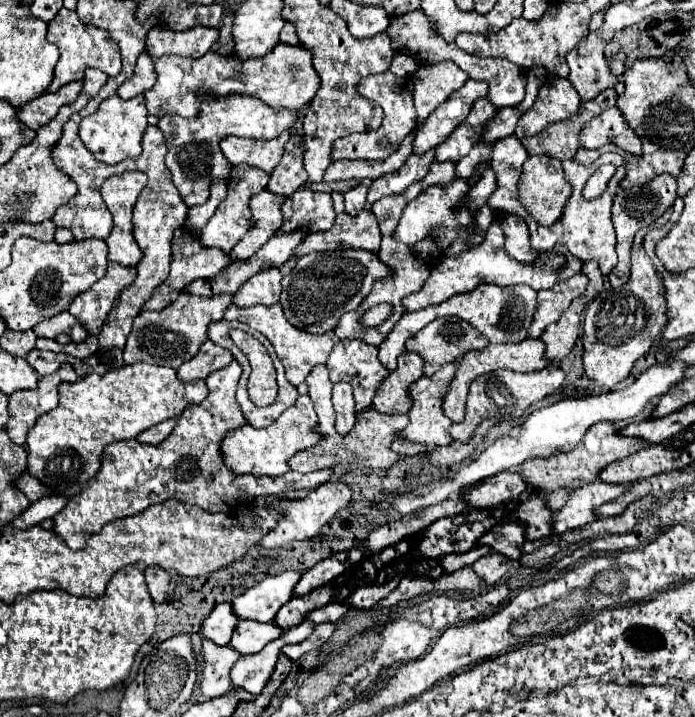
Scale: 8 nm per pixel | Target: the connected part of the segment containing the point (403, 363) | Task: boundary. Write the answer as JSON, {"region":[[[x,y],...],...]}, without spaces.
{"region":[[[403,353],[399,357],[399,365],[395,371],[389,373],[381,381],[381,387],[377,389],[373,397],[373,407],[377,407],[381,413],[387,415],[401,415],[409,411],[409,395],[407,387],[417,381],[417,377],[423,375],[423,359],[419,353]]]}

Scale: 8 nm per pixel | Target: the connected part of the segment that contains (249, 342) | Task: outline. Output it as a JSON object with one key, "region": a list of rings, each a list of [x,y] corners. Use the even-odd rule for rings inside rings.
{"region":[[[235,329],[231,333],[231,339],[247,355],[251,369],[253,369],[249,375],[249,383],[247,383],[249,399],[257,407],[271,405],[277,397],[277,381],[275,381],[275,367],[273,367],[273,361],[267,349],[261,347],[261,343],[255,337],[247,335],[245,331]]]}

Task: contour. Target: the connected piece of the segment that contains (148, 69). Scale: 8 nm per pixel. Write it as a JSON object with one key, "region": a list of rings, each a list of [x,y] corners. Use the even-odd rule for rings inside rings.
{"region":[[[141,53],[141,57],[137,59],[137,69],[133,73],[131,79],[127,79],[119,89],[117,95],[121,99],[133,99],[133,95],[145,93],[147,89],[153,87],[153,59],[147,53]]]}

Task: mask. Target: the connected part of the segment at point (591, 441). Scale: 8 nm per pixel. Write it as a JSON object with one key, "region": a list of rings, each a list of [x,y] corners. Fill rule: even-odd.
{"region":[[[603,421],[597,423],[593,427],[587,429],[587,433],[583,435],[581,443],[573,449],[573,451],[557,451],[551,457],[539,457],[539,459],[529,459],[525,461],[525,465],[519,467],[519,473],[525,477],[527,485],[533,487],[539,495],[549,495],[547,503],[555,505],[559,503],[559,509],[565,505],[565,501],[569,501],[569,491],[593,483],[593,481],[601,481],[599,473],[613,461],[617,459],[625,459],[629,453],[635,453],[637,449],[649,445],[645,439],[641,437],[627,437],[621,435],[619,429],[615,427],[613,421]]]}

